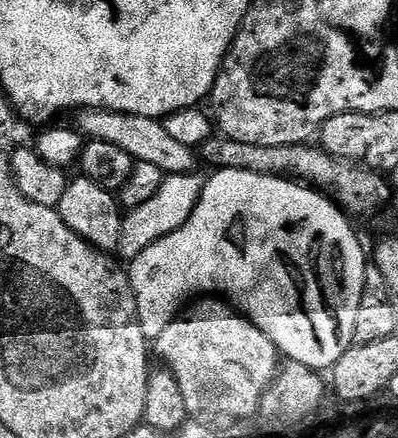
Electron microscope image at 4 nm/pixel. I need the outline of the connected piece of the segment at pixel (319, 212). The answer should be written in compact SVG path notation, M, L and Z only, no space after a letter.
M216 169L212 174L211 179L208 177L204 181L201 200L197 204L197 208L193 208L189 220L185 220L185 224L181 224L181 228L177 228L177 232L157 240L157 244L149 244L149 248L145 248L145 252L141 252L141 256L137 256L130 263L129 277L131 287L137 300L139 323L145 332L145 336L149 340L159 338L161 332L165 332L165 328L169 328L169 324L180 317L182 310L179 309L190 298L196 297L195 299L198 299L200 296L224 294L232 302L230 305L238 313L242 314L247 321L253 323L257 328L261 328L261 332L265 332L265 336L269 336L269 340L273 340L273 344L278 348L280 355L284 359L297 364L305 364L309 368L320 372L330 371L331 367L337 364L337 360L341 360L343 353L355 342L357 308L361 308L365 272L369 265L368 255L367 258L363 255L363 246L359 243L359 238L355 235L354 228L351 227L352 219L326 193L320 192L302 181L292 180L287 176L228 169Z

